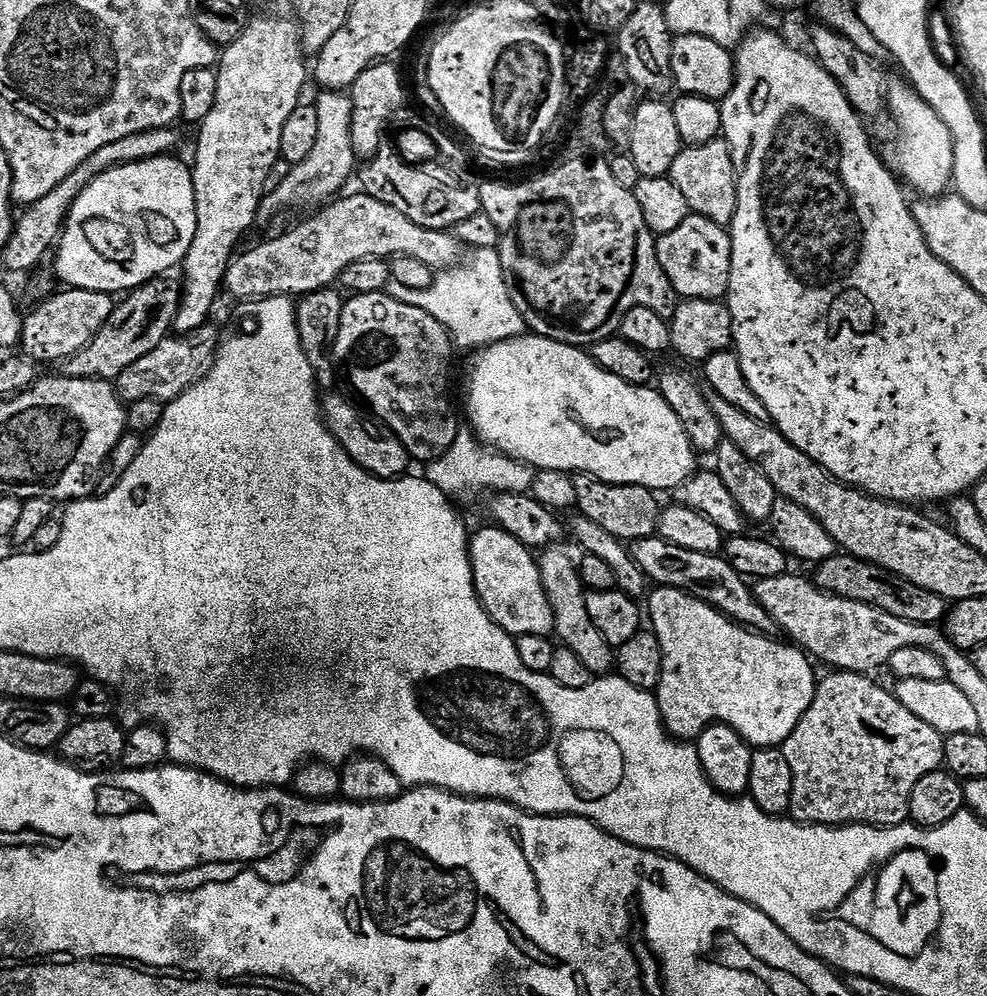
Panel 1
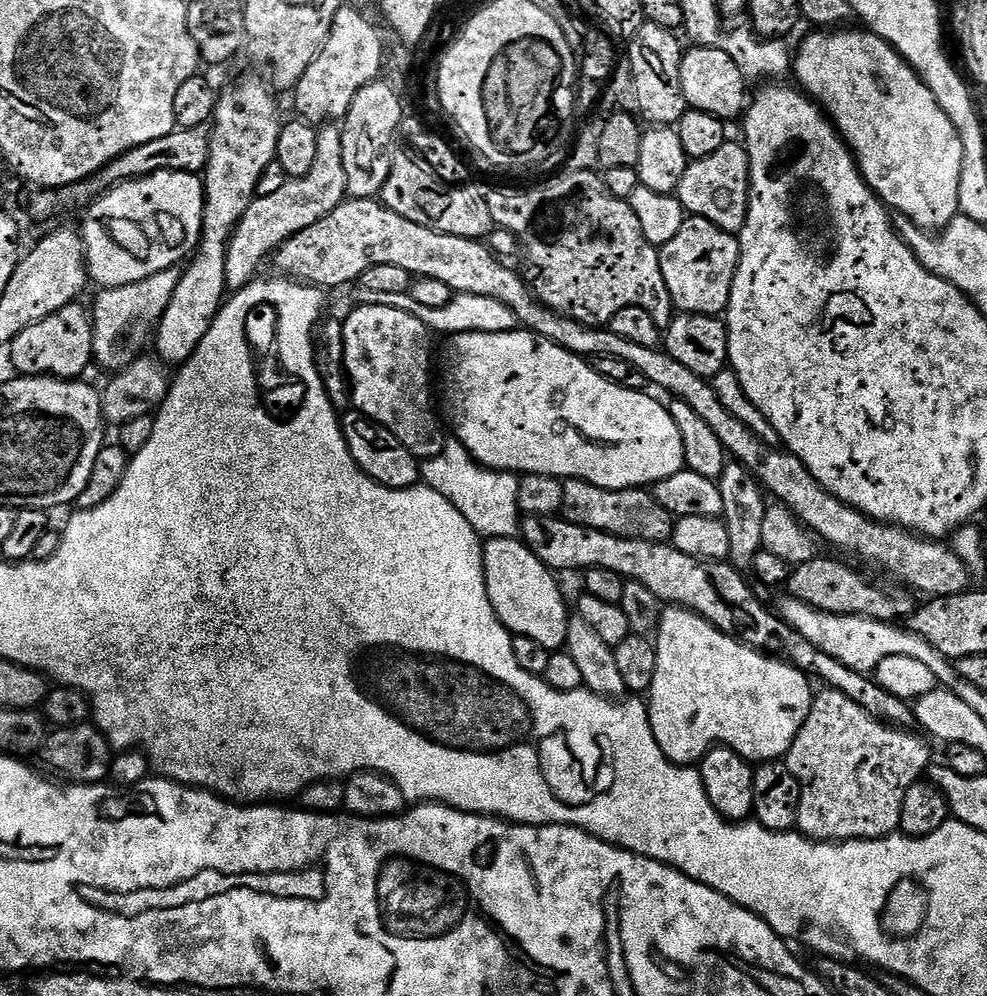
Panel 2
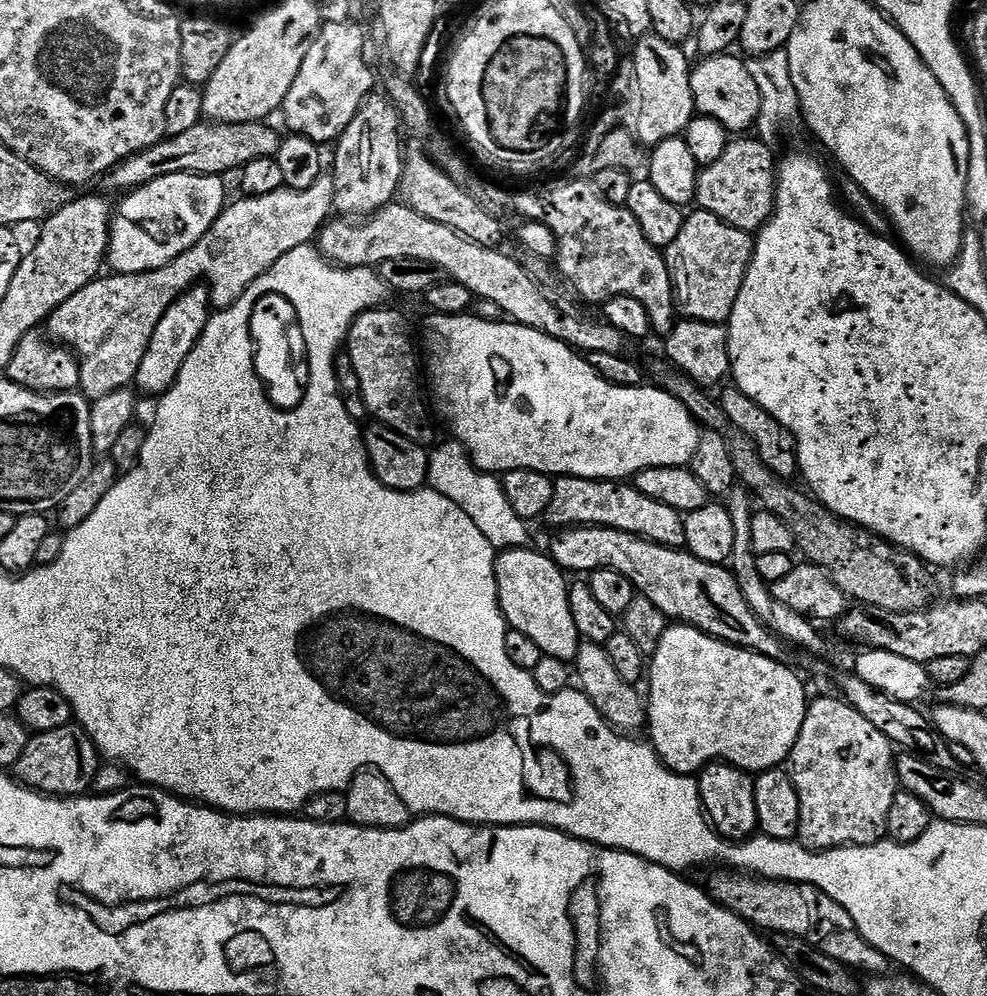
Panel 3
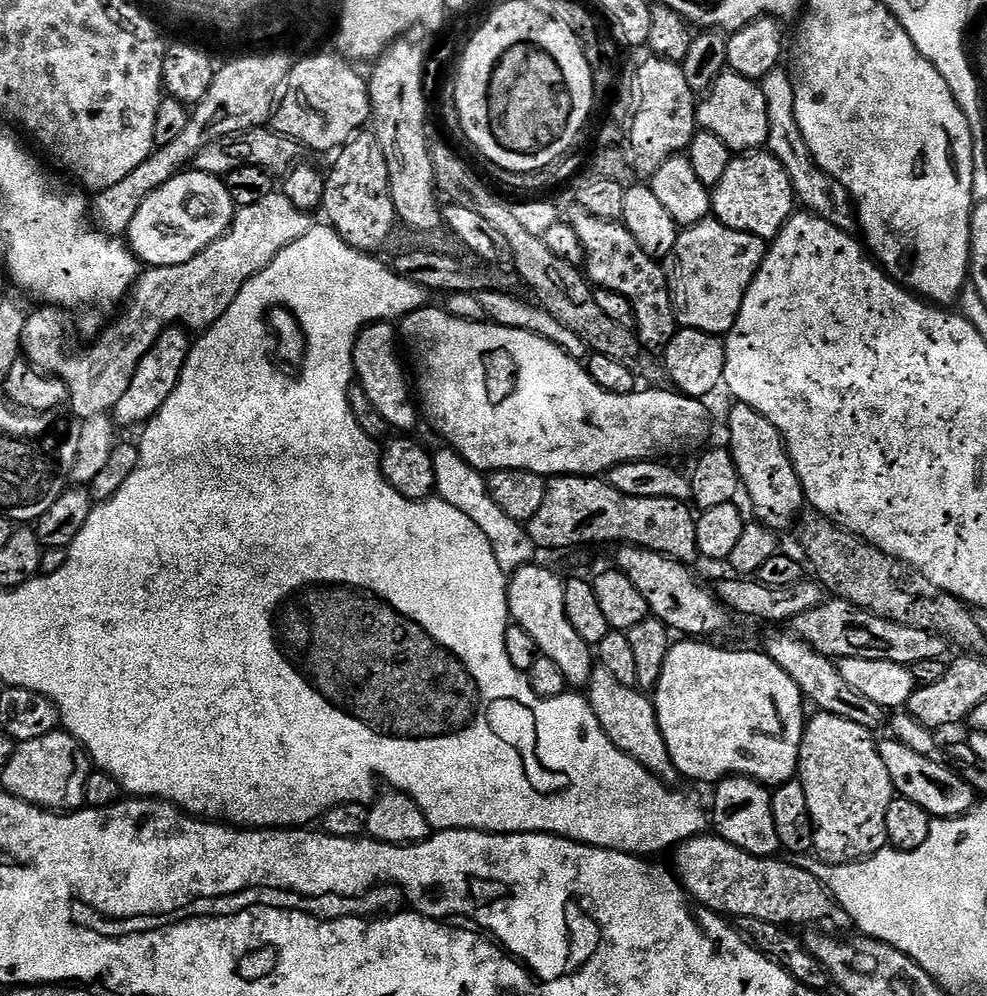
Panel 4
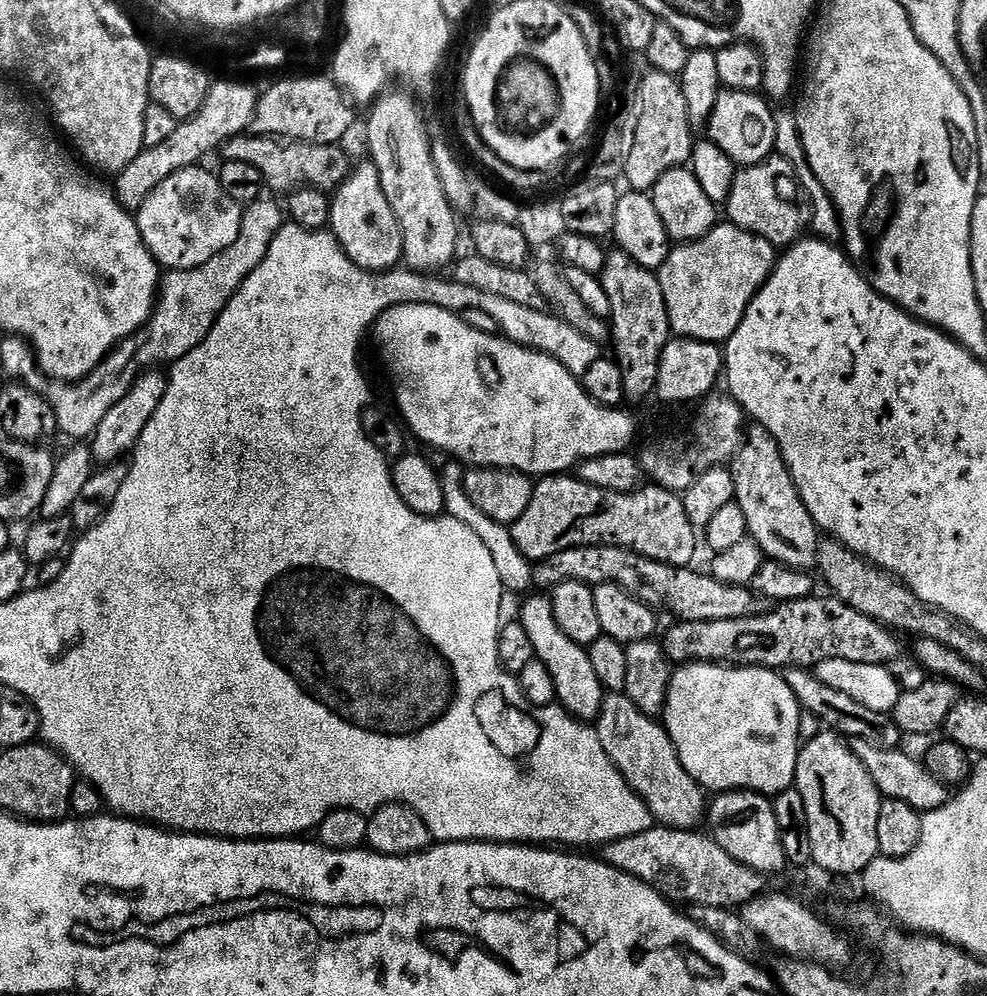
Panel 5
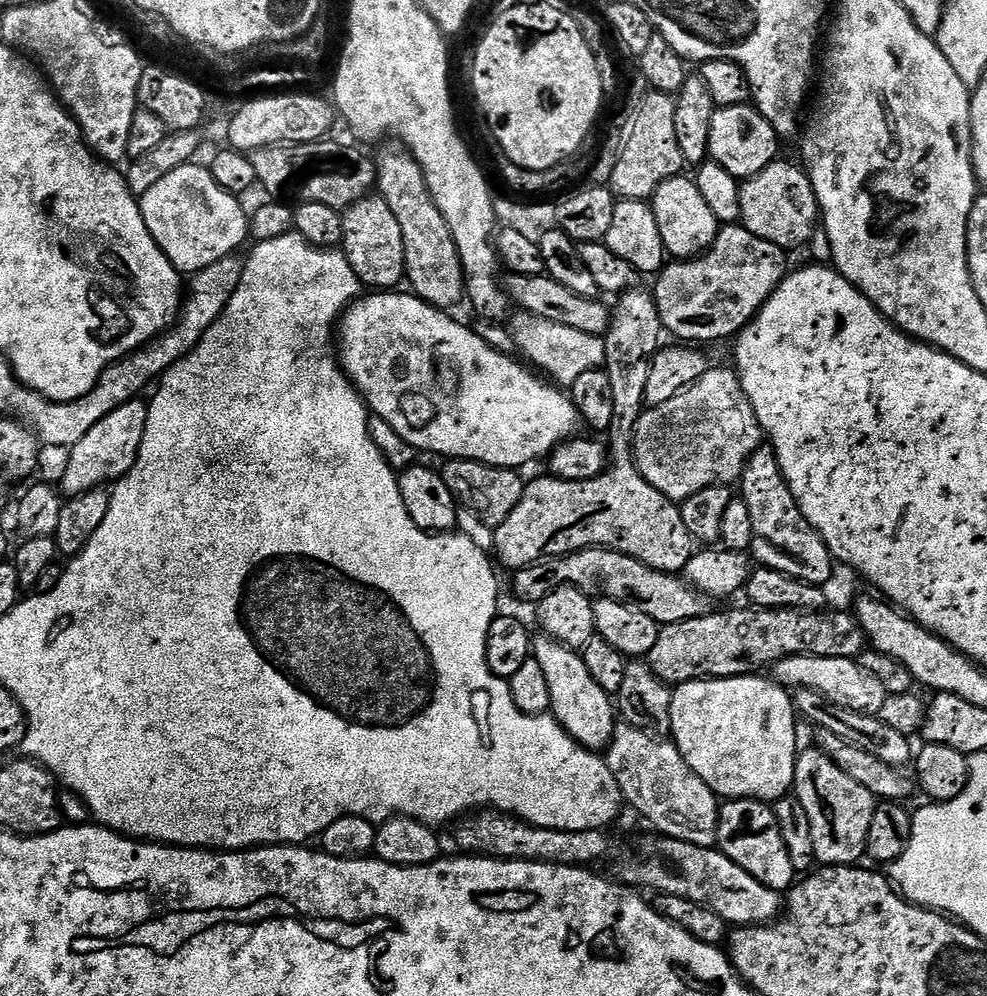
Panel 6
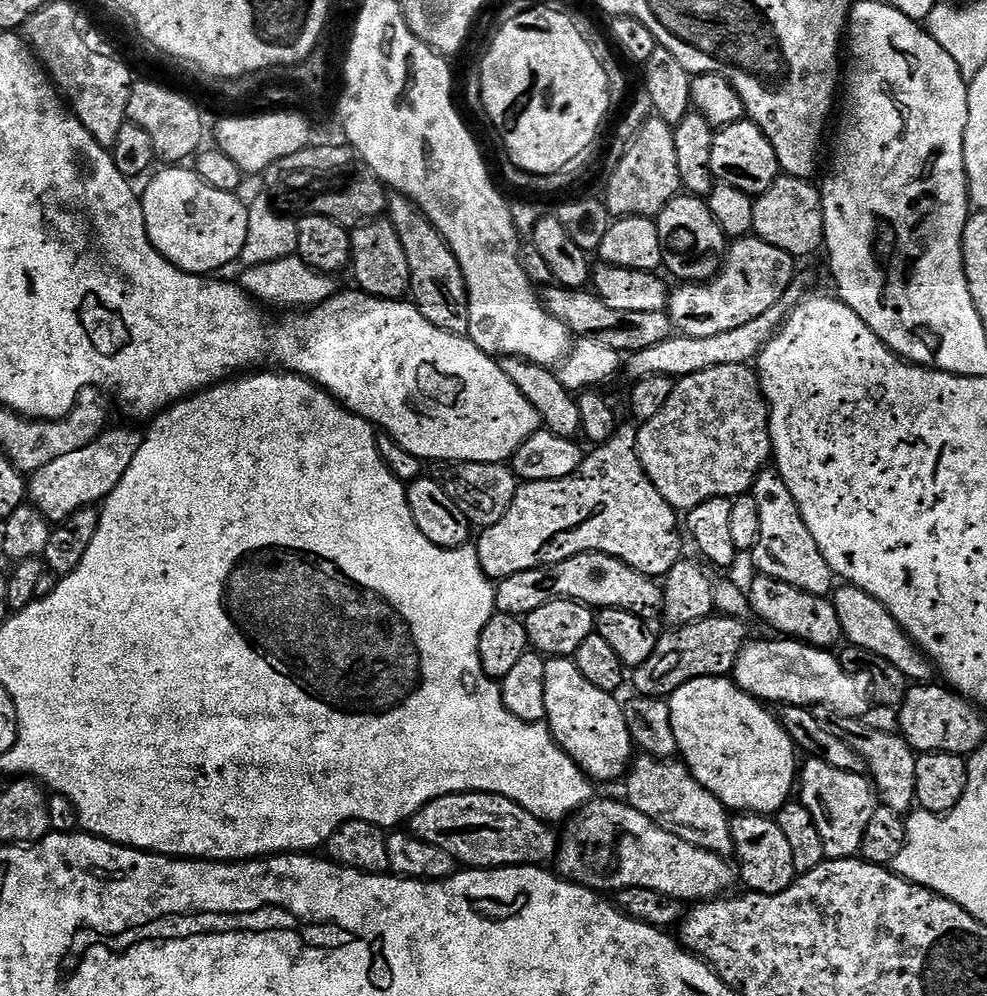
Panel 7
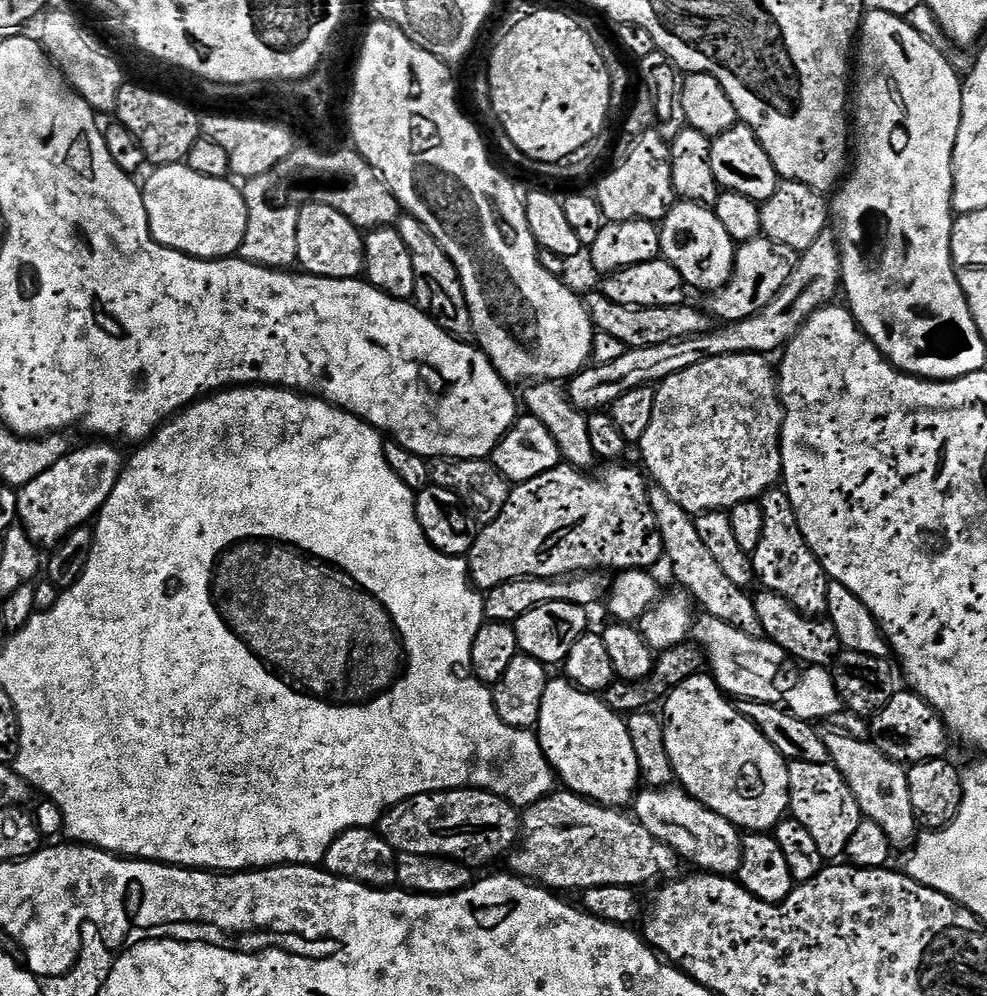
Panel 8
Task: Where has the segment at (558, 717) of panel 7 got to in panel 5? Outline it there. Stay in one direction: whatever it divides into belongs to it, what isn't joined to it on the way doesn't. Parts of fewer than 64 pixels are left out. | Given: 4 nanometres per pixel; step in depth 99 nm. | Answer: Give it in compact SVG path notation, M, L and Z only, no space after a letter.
M532 594L525 600L528 601L521 606L518 619L522 626L526 626L526 635L534 645L536 659L540 660L554 677L554 690L559 707L567 710L577 720L595 721L602 710L606 693L602 682L598 682L598 674L594 674L594 665L588 657L587 647L578 642L570 642L570 638L562 634L562 626L558 626L554 618L554 606L547 595Z

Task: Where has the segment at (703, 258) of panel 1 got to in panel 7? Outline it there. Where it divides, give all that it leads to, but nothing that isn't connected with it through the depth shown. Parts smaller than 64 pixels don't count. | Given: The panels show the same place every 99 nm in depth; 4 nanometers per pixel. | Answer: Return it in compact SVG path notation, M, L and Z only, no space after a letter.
M755 235L733 239L727 245L719 271L711 280L684 282L676 286L680 288L671 289L666 311L672 319L675 331L694 338L708 338L710 334L722 334L722 330L734 330L734 326L742 326L743 323L750 322L750 318L758 318L766 310L770 310L770 306L774 306L791 286L794 279L792 264L794 257L786 254L786 250L778 250L778 246L770 246L770 242L762 242Z

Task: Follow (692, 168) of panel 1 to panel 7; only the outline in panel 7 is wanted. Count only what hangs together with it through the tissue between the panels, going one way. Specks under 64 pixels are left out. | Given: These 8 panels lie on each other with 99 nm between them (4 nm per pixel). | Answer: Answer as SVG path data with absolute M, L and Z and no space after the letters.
M781 174L766 191L753 199L752 232L756 239L786 250L794 258L821 251L824 243L824 211L819 187L807 179Z

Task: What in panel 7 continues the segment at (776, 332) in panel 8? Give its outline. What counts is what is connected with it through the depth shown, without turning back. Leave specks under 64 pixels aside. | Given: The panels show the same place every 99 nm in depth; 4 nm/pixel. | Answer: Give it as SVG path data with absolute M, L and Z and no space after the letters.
M797 275L778 298L770 310L758 318L750 318L750 322L743 323L742 326L734 326L734 330L722 330L722 334L710 334L708 338L694 338L683 334L674 334L666 338L666 342L658 342L655 346L646 346L646 350L638 350L631 353L626 360L626 372L632 375L633 381L641 380L647 376L671 376L679 378L698 374L698 370L710 370L710 366L734 366L735 364L751 365L759 357L760 351L765 344L770 342L770 338L776 329L783 324L789 312L804 299L809 291L808 280L804 276Z

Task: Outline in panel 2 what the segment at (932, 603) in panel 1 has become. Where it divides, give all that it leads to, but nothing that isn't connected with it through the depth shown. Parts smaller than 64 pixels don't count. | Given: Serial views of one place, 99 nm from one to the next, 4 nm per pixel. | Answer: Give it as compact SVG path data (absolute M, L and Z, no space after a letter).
M817 558L791 569L786 585L787 595L798 598L826 614L839 616L865 616L871 620L881 620L887 624L907 621L916 613L918 600L911 591L887 592L876 584L871 584L864 576L859 576L848 564L840 560Z

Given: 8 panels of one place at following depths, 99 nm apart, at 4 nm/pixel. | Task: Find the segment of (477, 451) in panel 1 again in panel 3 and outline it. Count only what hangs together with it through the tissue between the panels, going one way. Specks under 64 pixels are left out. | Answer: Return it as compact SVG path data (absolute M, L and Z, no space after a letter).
M451 442L441 443L431 449L428 458L427 487L433 488L438 494L450 498L454 506L458 506L486 534L488 541L497 550L523 549L528 543L529 525L518 514L514 514L514 506L510 506L510 498L506 498L504 485L499 475L490 472L481 472L472 463L463 444Z

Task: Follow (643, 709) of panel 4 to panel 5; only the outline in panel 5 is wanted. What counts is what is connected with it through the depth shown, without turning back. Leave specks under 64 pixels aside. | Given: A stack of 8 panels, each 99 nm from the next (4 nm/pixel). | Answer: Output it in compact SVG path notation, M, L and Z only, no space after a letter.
M610 692L605 695L602 702L602 710L594 721L594 727L598 738L602 742L602 750L614 762L614 766L619 770L626 782L636 793L644 799L653 817L665 828L687 828L696 830L703 825L706 820L706 800L704 804L705 789L700 787L690 774L686 774L686 766L682 766L682 758L678 758L678 750L674 742L668 737L668 730L659 719L642 714L638 706L625 696L623 692Z

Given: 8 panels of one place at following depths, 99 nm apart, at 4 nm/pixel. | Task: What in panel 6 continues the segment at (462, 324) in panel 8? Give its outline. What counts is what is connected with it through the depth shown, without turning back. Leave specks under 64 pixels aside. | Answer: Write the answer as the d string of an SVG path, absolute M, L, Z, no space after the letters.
M396 147L384 148L380 156L375 157L376 188L402 229L402 246L406 246L407 287L427 304L441 310L452 310L466 296L466 277L454 234L450 234L450 226L434 202L418 162L411 152Z

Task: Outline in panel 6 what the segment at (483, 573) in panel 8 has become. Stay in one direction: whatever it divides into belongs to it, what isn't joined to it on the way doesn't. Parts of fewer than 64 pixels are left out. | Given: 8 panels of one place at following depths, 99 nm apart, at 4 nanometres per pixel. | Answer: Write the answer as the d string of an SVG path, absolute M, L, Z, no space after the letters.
M637 286L621 295L614 304L610 316L608 331L604 333L606 358L603 370L610 374L612 396L614 398L614 422L610 429L610 463L600 475L589 480L558 480L551 474L543 474L537 480L529 479L524 486L524 496L510 510L510 518L494 529L496 533L495 559L505 564L509 570L525 568L539 560L553 556L565 556L583 548L613 548L627 556L633 556L638 562L650 566L659 572L673 574L683 573L686 562L690 562L694 551L694 541L690 530L686 530L686 522L682 522L680 504L663 496L636 469L636 459L632 457L632 435L636 429L638 418L645 410L646 381L650 375L650 366L657 352L662 347L660 336L664 332L664 324L660 321L656 297L651 291L643 292Z

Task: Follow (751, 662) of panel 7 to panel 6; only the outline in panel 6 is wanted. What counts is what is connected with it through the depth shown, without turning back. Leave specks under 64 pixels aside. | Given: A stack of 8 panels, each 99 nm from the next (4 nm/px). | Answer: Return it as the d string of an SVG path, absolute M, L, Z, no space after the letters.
M788 656L774 666L774 679L777 684L789 690L814 690L830 698L830 702L846 706L846 710L854 710L867 716L879 716L882 702L886 702L888 697L888 691L884 689L882 682L878 682L874 674L864 672L855 659Z

